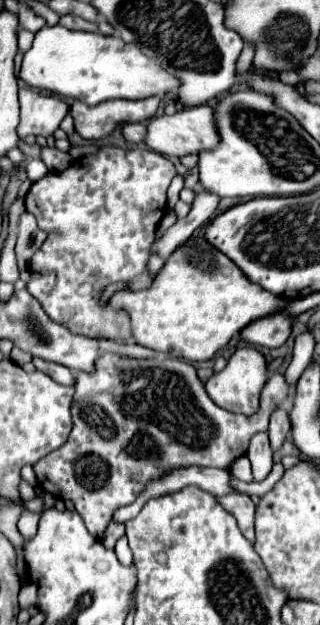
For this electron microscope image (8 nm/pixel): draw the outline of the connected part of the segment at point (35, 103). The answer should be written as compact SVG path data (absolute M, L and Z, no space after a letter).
M22 87L18 91L20 99L20 123L16 127L18 137L24 139L28 135L50 137L68 115L68 105L60 97L44 95L32 91L30 87Z

